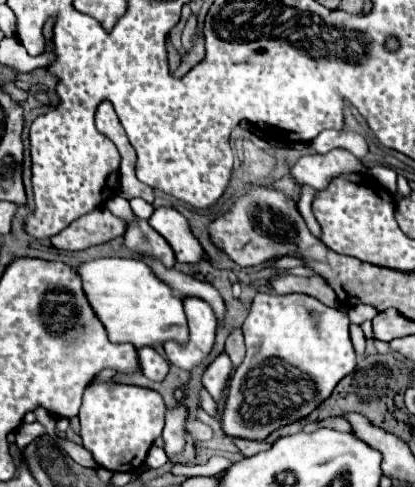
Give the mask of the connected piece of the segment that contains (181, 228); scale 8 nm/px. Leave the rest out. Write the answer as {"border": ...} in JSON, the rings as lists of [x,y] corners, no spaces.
{"border":[[[167,206],[155,208],[149,218],[149,224],[169,242],[169,246],[173,248],[177,256],[177,262],[195,264],[195,262],[205,260],[203,256],[205,250],[201,242],[191,232],[187,218],[175,208],[167,208]]]}

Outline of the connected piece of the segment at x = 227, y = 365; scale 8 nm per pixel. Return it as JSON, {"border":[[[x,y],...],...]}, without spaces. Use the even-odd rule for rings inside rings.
{"border":[[[225,352],[207,366],[207,370],[203,374],[203,386],[213,396],[213,400],[217,400],[217,402],[223,400],[223,392],[227,388],[231,372],[233,372],[233,368],[231,368],[231,362],[227,360]]]}

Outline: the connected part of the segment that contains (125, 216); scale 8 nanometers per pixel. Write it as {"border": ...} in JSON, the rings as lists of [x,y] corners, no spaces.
{"border":[[[115,196],[115,198],[107,200],[107,202],[105,202],[105,208],[107,208],[113,216],[119,216],[121,220],[125,220],[127,226],[129,226],[133,220],[137,220],[137,216],[133,214],[129,202],[127,202],[125,198],[121,198],[121,196]]]}

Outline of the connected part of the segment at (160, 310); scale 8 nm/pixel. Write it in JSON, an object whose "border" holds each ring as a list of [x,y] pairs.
{"border":[[[97,258],[81,264],[79,276],[83,276],[83,290],[91,300],[91,308],[95,308],[95,314],[107,328],[111,342],[131,342],[135,348],[165,344],[167,340],[179,344],[189,342],[183,298],[175,296],[143,260]]]}

